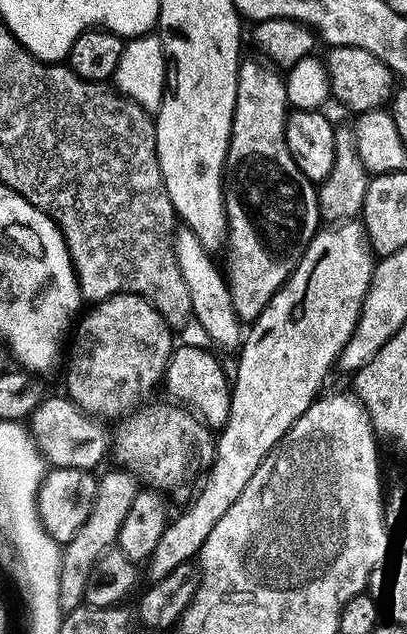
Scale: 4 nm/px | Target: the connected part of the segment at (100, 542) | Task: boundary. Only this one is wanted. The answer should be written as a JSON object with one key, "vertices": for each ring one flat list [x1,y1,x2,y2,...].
{"vertices":[[114,469,107,471,97,479,97,493,93,501,93,509,89,509,89,517,85,517,85,525,73,533,68,543,62,544,59,556,60,577,60,609,63,613,77,609,84,602,87,584,95,568,95,563,108,547,116,546,121,533,121,521,125,521,125,513,129,505,133,505,137,490,137,480,130,471]]}

